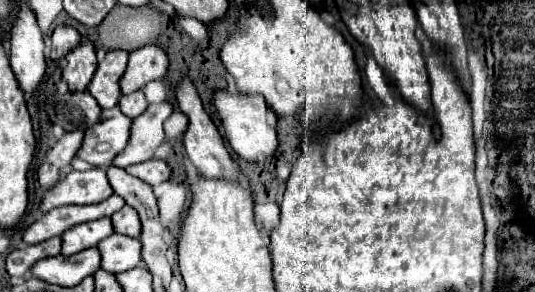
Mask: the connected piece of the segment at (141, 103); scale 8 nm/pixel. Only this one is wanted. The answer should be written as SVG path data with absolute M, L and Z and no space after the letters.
M138 89L138 91L134 91L134 93L122 95L122 99L120 99L118 105L120 105L120 109L122 109L124 115L128 115L128 117L138 117L138 115L142 115L142 113L146 111L148 101L146 101L144 91Z

